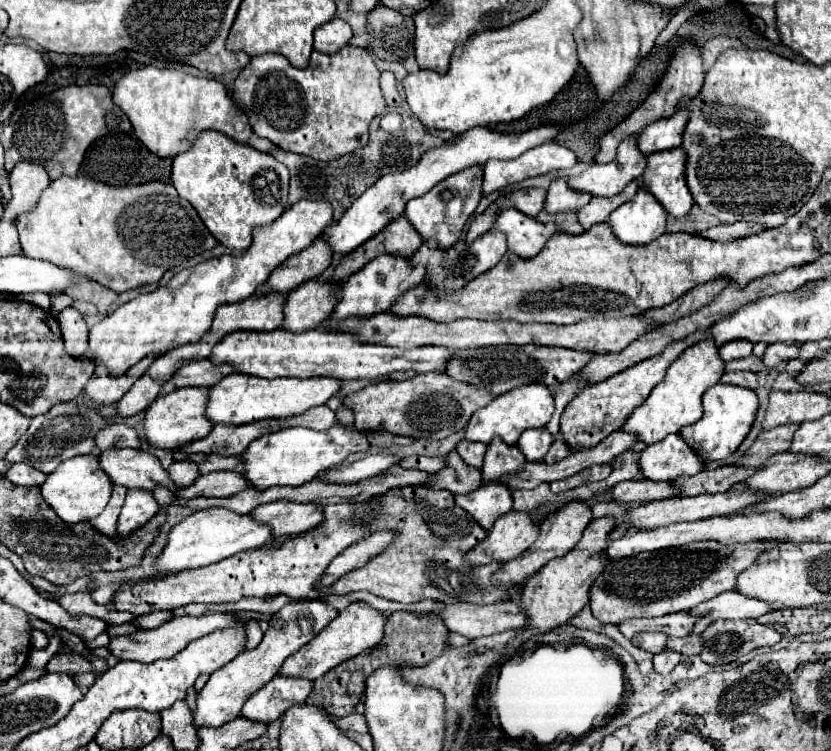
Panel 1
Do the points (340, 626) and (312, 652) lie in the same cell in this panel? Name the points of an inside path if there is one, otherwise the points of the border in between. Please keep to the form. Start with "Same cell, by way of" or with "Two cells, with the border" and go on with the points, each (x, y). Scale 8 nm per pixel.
Same cell, by way of (327, 642)

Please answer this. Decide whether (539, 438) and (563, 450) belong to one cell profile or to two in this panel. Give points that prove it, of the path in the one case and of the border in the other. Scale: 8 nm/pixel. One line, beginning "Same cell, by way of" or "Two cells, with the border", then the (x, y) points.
Two cells, with the border (542, 462), (542, 460), (544, 460), (545, 458), (545, 455), (548, 455), (549, 447), (551, 446), (551, 443), (553, 442), (553, 439), (555, 437)

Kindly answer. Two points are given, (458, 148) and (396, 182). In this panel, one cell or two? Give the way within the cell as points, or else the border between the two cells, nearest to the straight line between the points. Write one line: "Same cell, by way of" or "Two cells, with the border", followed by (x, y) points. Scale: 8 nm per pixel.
Same cell, by way of (410, 184)

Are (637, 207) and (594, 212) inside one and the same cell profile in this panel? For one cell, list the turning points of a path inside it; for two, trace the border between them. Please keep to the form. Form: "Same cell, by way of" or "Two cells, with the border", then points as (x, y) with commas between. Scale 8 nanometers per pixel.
Two cells, with the border (607, 222), (609, 215), (617, 207), (630, 201), (641, 185)

